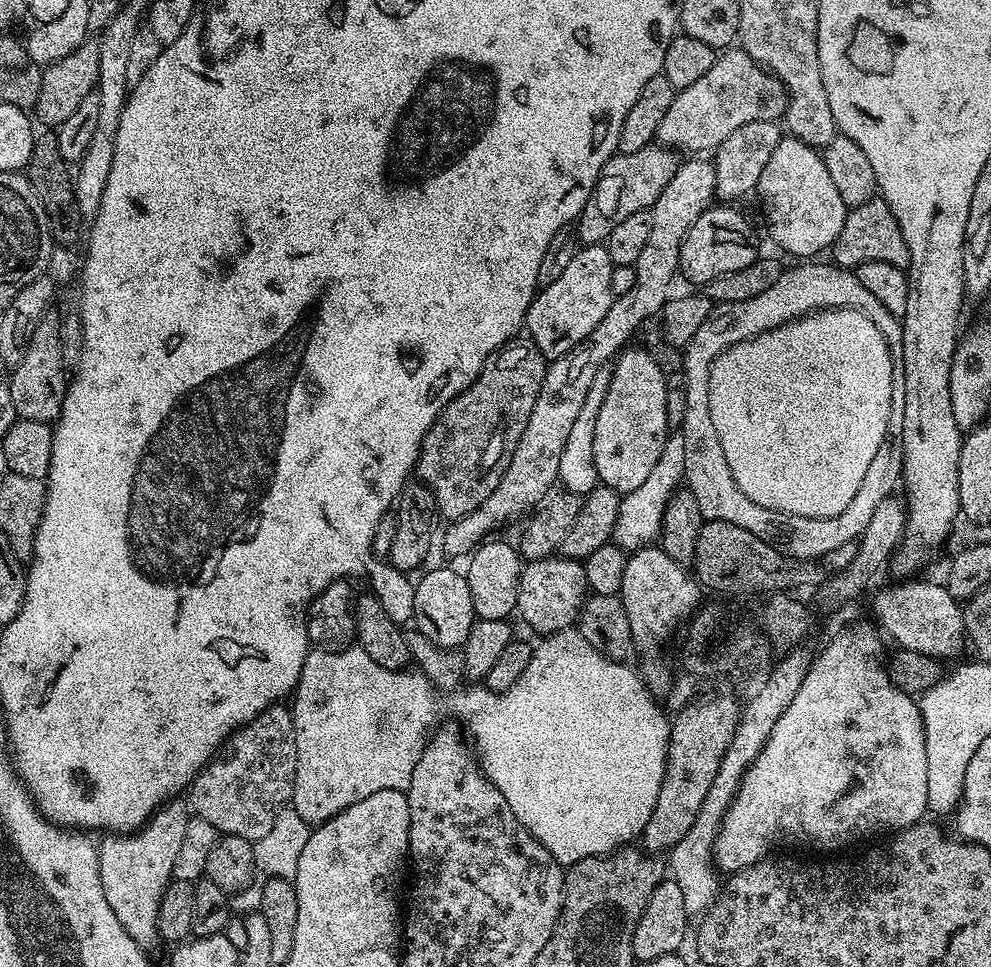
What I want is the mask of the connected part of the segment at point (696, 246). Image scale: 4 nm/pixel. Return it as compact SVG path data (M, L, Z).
M710 206L700 217L690 226L690 230L686 234L686 238L682 242L682 250L680 251L680 267L679 271L692 284L701 284L707 286L712 281L722 278L726 274L734 274L734 270L742 270L742 266L750 266L750 262L758 259L756 252L756 236L752 233L752 224L740 212L735 212L735 207L720 206L724 208L716 208Z

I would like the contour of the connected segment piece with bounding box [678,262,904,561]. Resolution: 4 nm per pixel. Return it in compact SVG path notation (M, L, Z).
M800 262L797 268L785 267L780 273L778 282L774 286L769 286L767 290L762 290L755 298L746 298L746 302L726 302L717 303L713 307L712 313L702 322L702 327L694 333L694 338L682 350L684 353L684 381L686 382L686 414L684 421L678 429L685 438L685 470L683 474L683 483L686 488L692 492L697 499L698 510L701 512L704 520L721 520L722 522L734 522L734 526L742 526L742 530L750 530L762 542L774 546L780 552L787 556L793 556L799 560L819 561L828 551L841 546L842 543L856 540L866 530L866 525L870 523L870 518L874 515L874 509L882 506L890 492L898 488L904 474L904 452L898 446L885 446L874 454L874 462L870 462L870 467L866 469L866 474L862 478L862 486L858 486L858 494L854 494L854 502L842 510L842 514L831 516L830 518L806 518L798 514L786 514L785 512L775 512L766 510L766 506L758 506L758 502L750 502L742 490L738 490L738 482L734 482L734 474L730 472L730 466L726 464L726 454L722 454L722 442L718 440L718 433L714 430L714 421L710 418L710 366L712 360L718 358L718 354L725 352L730 346L734 346L743 340L749 340L751 336L757 336L763 332L774 330L783 324L789 324L791 320L799 320L801 316L807 316L808 313L817 311L821 308L853 308L859 312L865 312L873 322L882 330L886 342L890 345L893 353L900 353L902 350L902 330L903 323L890 312L878 300L862 282L858 282L855 271L840 267L835 262L828 264L816 264L820 262Z

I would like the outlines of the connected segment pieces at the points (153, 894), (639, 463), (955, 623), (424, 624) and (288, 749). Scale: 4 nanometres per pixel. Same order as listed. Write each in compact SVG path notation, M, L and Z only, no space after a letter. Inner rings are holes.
M169 802L156 809L143 828L131 834L109 835L104 838L108 840L98 844L102 894L106 894L106 902L110 902L110 910L118 914L118 922L122 922L126 934L130 934L130 938L134 938L134 942L145 950L161 943L162 894L173 879L174 858L178 858L190 819L189 809L183 803L176 803L180 802Z
M629 347L615 357L611 365L612 381L606 390L598 420L594 422L594 466L597 481L603 487L625 494L636 490L646 481L654 468L670 433L666 418L666 390L668 382L662 370L654 364L648 351Z
M908 578L905 580L908 580L904 583L896 583L896 584L890 584L882 589L880 589L874 596L872 602L870 602L870 608L880 614L880 618L886 622L886 626L888 629L888 632L891 636L891 639L895 641L895 643L898 645L903 651L907 652L916 652L920 654L926 654L927 656L934 656L937 660L941 662L947 662L947 660L952 660L955 658L955 656L960 655L964 648L966 650L966 641L967 641L967 632L965 630L965 620L964 620L964 611L963 607L961 606L961 603L954 599L953 595L950 594L947 585L944 585L941 581L940 583L934 582L932 580L912 580L916 578Z
M432 568L421 580L417 579L415 585L414 614L412 615L415 631L430 638L430 642L434 642L439 648L459 649L467 644L468 635L472 633L472 626L478 619L474 610L474 598L470 598L467 575L463 571L455 572L452 568Z
M283 703L274 704L220 745L214 759L187 789L187 803L194 815L210 822L217 833L255 842L272 829L276 815L291 801L295 777L292 710Z

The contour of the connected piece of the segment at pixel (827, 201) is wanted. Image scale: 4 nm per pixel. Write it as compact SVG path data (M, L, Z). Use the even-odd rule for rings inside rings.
M785 135L774 146L766 170L758 185L768 232L784 252L796 258L816 258L820 251L831 249L842 230L846 209L834 181L824 165L824 157L817 149L795 136Z

